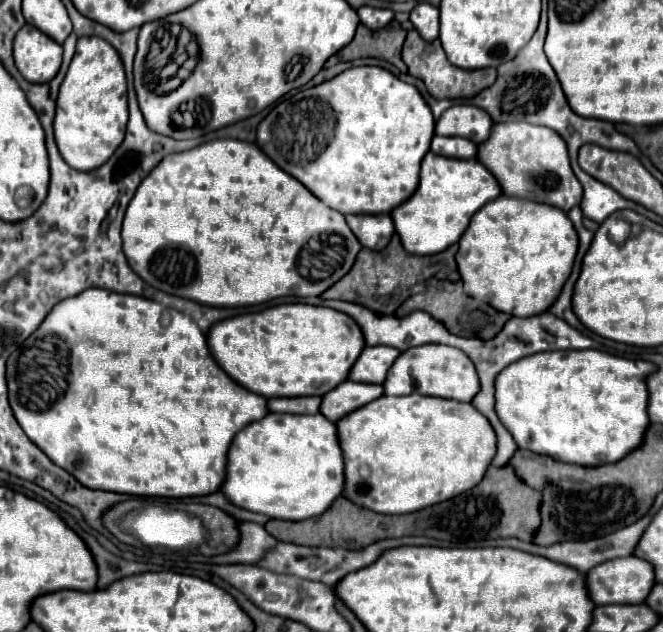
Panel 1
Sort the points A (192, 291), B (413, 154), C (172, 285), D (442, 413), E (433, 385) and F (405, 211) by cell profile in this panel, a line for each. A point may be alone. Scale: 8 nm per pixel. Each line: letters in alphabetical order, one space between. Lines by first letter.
A C
B
D
E
F

